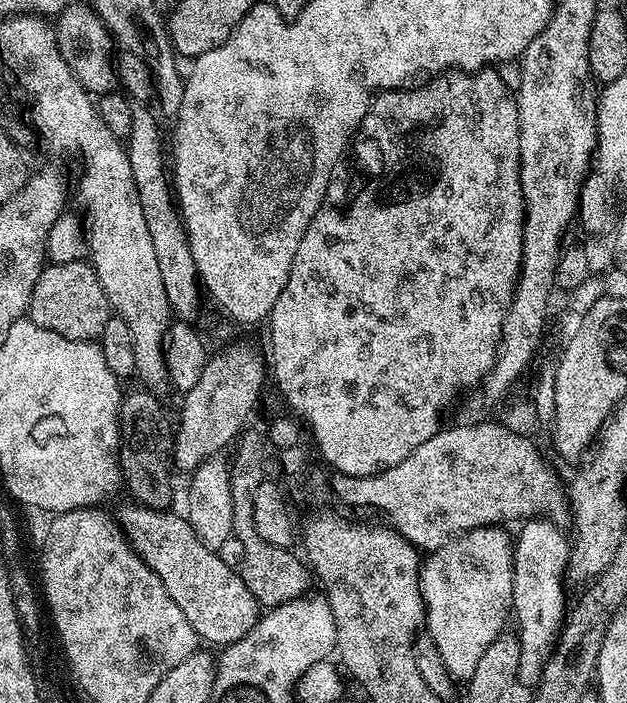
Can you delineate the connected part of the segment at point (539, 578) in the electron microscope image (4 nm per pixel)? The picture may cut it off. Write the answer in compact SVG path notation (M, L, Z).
M532 518L514 540L514 590L512 591L512 612L514 624L520 627L520 675L524 678L541 675L554 645L563 629L566 619L564 610L564 584L568 570L570 540L552 521Z

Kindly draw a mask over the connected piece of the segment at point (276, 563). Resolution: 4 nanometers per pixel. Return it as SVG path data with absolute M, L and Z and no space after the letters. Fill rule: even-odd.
M245 430L240 433L238 443L235 445L236 453L231 453L232 478L230 488L232 501L234 502L234 526L232 535L235 543L240 543L240 564L238 571L246 582L250 594L265 609L276 608L291 600L298 600L309 591L308 576L310 580L310 568L303 559L295 556L295 551L278 546L270 546L270 542L262 542L258 538L258 530L254 526L254 514L252 513L252 492L258 490L260 483L266 478L264 467L268 464L268 448L266 436L260 432Z

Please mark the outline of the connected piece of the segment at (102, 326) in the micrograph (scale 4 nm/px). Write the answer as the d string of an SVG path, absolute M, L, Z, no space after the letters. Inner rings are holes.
M87 259L45 266L34 283L33 296L26 313L27 319L42 326L42 330L54 330L54 334L62 334L62 338L89 342L99 341L102 330L106 330L109 315L102 282L98 282L98 274Z

